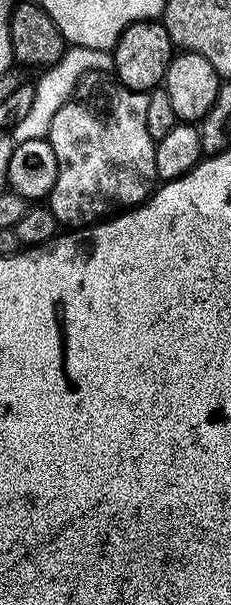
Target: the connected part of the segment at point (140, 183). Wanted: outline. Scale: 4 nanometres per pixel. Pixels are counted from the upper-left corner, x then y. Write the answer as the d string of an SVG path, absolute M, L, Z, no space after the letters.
M103 72L85 73L84 77L77 82L76 89L72 96L66 101L65 105L54 115L50 122L50 128L46 139L50 146L54 146L54 158L58 158L58 178L52 187L52 193L46 198L46 206L54 214L57 225L63 226L68 230L83 230L97 222L103 221L109 214L119 213L121 210L131 210L144 203L152 195L157 187L156 167L154 166L154 150L156 141L150 138L150 130L146 130L146 106L148 105L148 93L130 90L122 86L115 75Z

